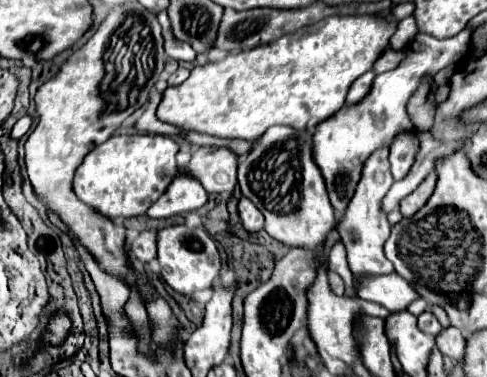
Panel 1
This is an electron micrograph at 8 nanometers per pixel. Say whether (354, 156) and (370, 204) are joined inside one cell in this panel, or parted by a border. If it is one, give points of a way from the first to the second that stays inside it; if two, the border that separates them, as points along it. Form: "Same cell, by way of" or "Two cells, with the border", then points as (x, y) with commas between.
Two cells, with the border (339, 214), (344, 213), (351, 198), (353, 198), (362, 176), (363, 166), (370, 158), (370, 155), (374, 151), (389, 148)

